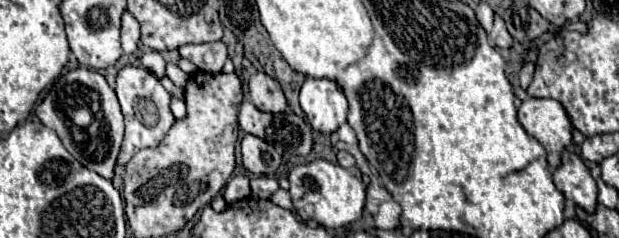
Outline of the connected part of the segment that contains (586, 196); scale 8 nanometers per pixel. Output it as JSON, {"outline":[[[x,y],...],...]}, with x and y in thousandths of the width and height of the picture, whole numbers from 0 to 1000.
{"outline":[[[913,634],[906,702],[893,727],[893,761],[913,836],[922,836],[948,895],[961,895],[964,777],[935,651],[929,651],[926,634]]]}

